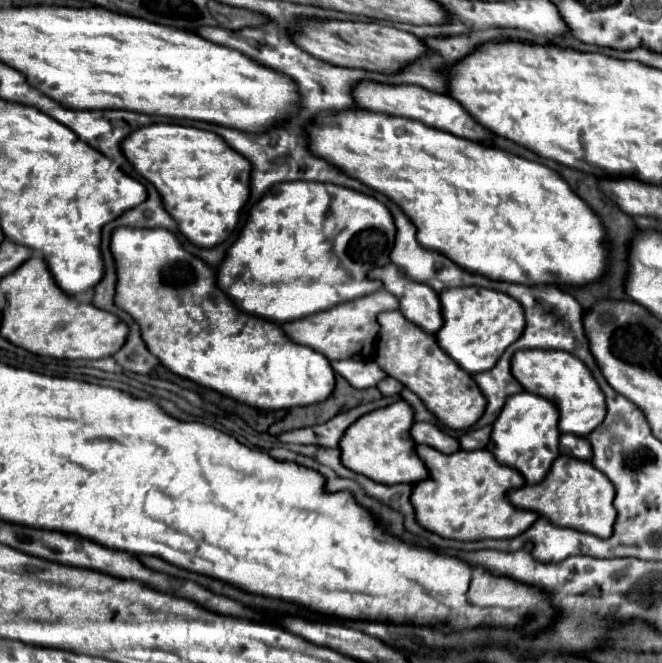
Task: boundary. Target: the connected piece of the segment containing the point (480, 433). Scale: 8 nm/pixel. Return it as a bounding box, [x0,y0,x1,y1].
[459,425,491,449]

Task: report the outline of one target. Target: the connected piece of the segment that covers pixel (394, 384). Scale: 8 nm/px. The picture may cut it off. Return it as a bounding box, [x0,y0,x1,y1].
[377,377,403,397]

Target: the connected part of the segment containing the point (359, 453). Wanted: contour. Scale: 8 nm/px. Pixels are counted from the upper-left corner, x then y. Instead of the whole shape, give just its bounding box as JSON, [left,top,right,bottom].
[341,401,429,485]

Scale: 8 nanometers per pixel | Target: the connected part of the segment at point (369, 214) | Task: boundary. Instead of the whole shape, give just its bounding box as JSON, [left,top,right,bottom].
[217,183,395,323]

